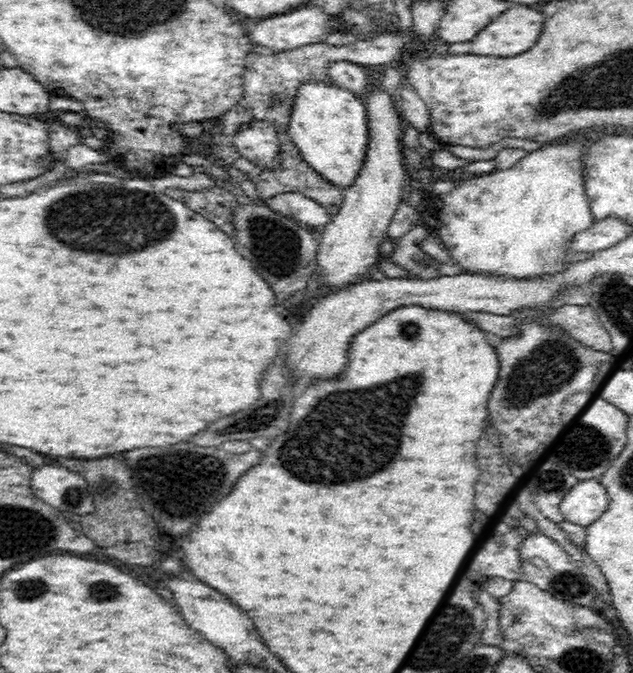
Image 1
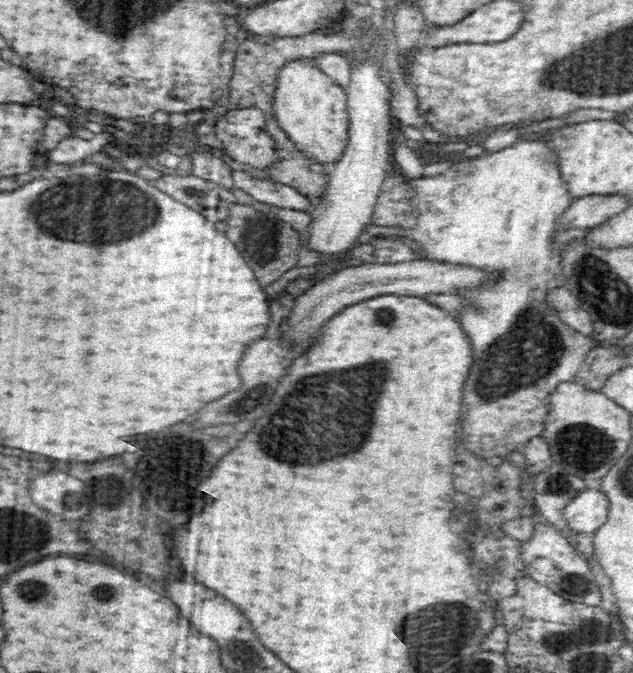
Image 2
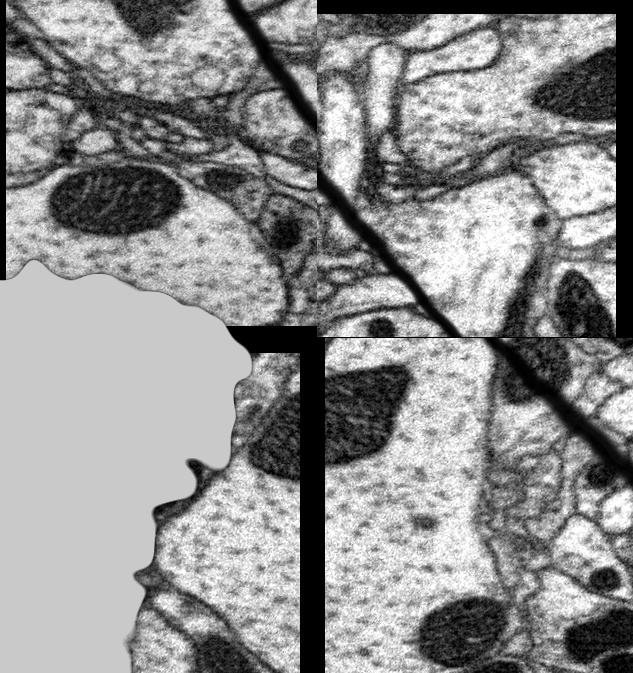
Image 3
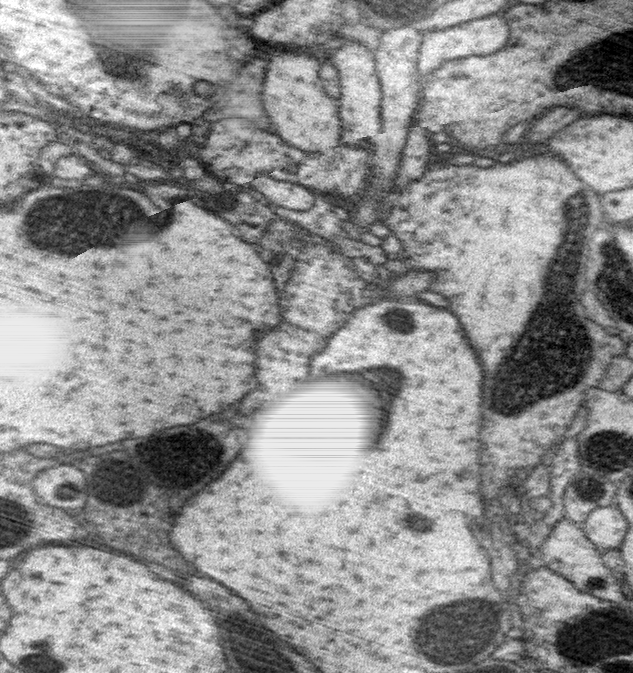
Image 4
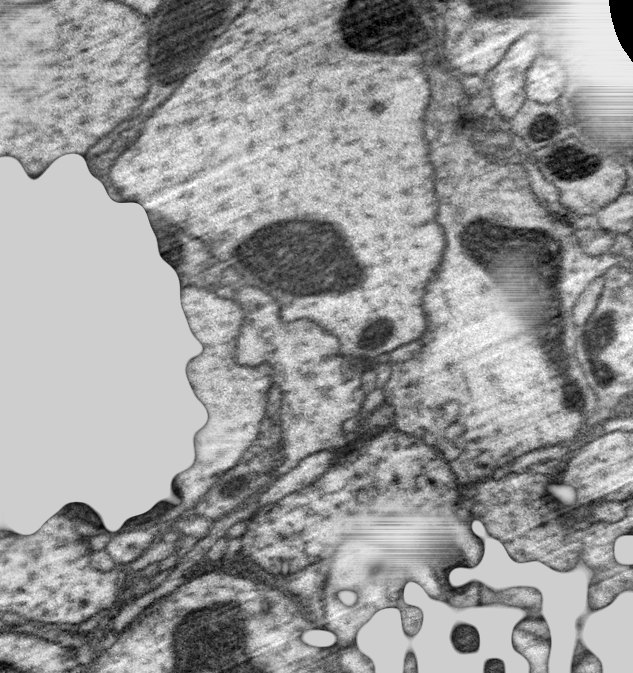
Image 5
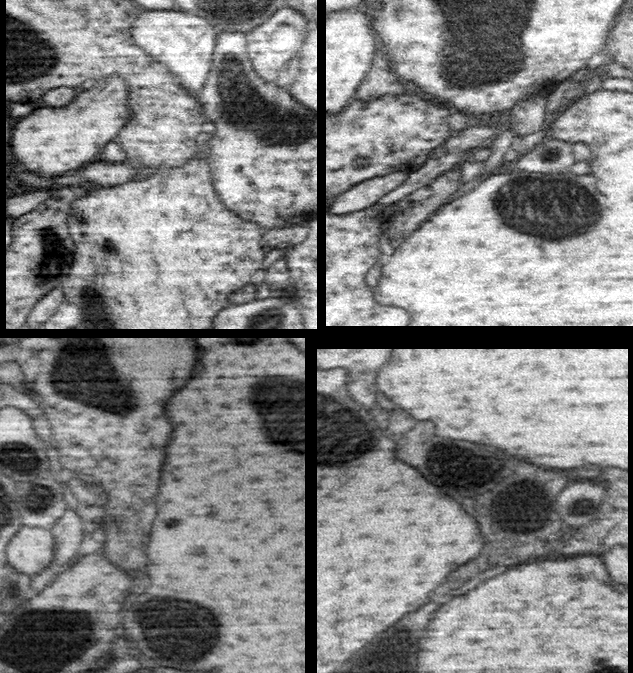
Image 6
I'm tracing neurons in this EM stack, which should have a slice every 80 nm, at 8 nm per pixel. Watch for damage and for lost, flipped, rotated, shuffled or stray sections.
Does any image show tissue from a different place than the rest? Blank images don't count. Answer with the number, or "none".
none

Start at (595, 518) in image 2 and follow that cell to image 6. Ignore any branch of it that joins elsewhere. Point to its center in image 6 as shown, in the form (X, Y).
(30, 549)

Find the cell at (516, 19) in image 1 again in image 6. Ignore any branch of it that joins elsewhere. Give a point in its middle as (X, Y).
(183, 43)

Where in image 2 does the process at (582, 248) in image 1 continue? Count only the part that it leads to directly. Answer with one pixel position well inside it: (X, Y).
(591, 211)

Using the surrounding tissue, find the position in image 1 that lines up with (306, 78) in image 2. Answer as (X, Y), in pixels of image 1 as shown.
(319, 88)

